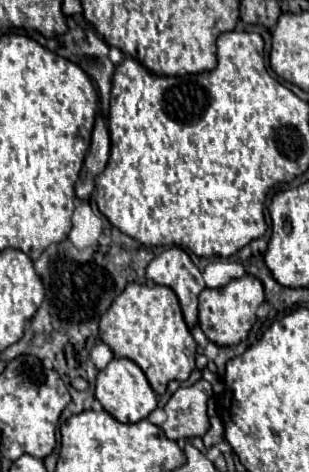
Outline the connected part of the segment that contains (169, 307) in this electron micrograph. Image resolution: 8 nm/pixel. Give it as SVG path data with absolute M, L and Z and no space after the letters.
M128 283L100 319L100 339L112 349L114 357L134 361L158 395L166 391L170 381L186 381L196 367L196 341L184 323L178 299L170 287Z

